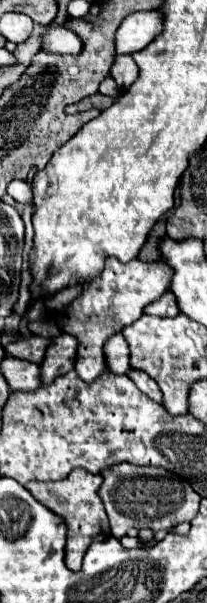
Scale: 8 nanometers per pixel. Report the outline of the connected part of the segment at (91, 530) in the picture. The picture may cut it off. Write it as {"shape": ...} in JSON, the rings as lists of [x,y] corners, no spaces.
{"shape":[[[74,469],[70,471],[70,475],[66,479],[60,481],[50,481],[50,483],[42,483],[42,481],[30,481],[28,485],[24,485],[38,503],[42,503],[44,507],[52,509],[52,513],[60,515],[66,523],[68,529],[68,539],[66,539],[66,567],[72,571],[78,571],[84,559],[84,553],[88,551],[88,547],[96,541],[106,541],[110,537],[110,525],[108,525],[108,517],[104,511],[104,505],[98,497],[98,485],[102,483],[100,475],[92,475],[84,469]]]}

